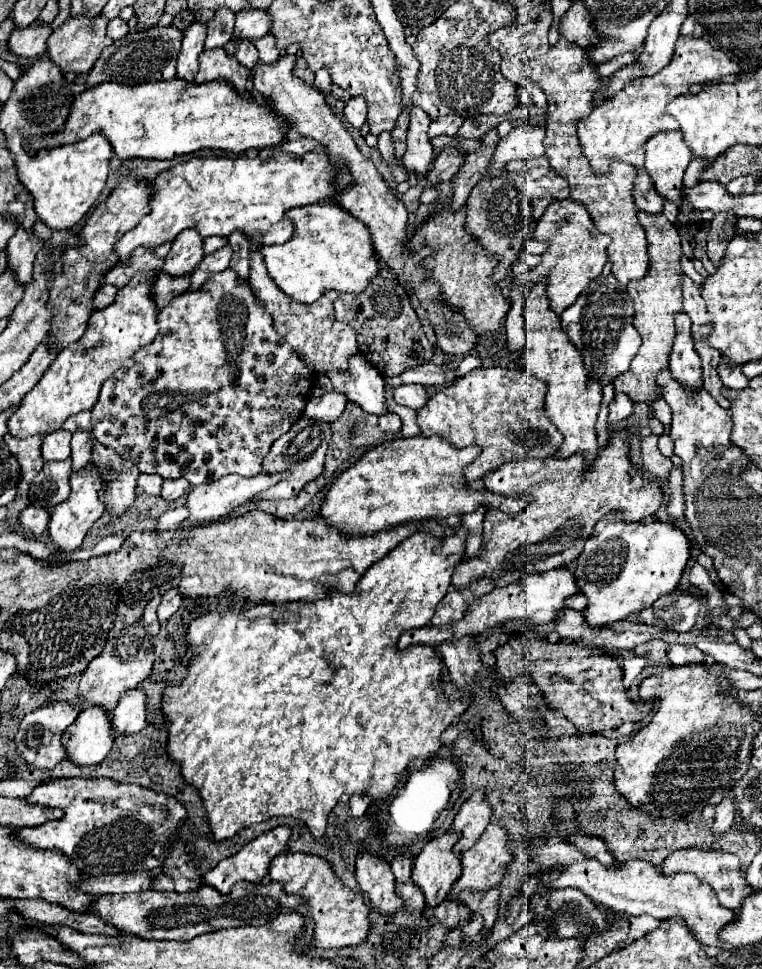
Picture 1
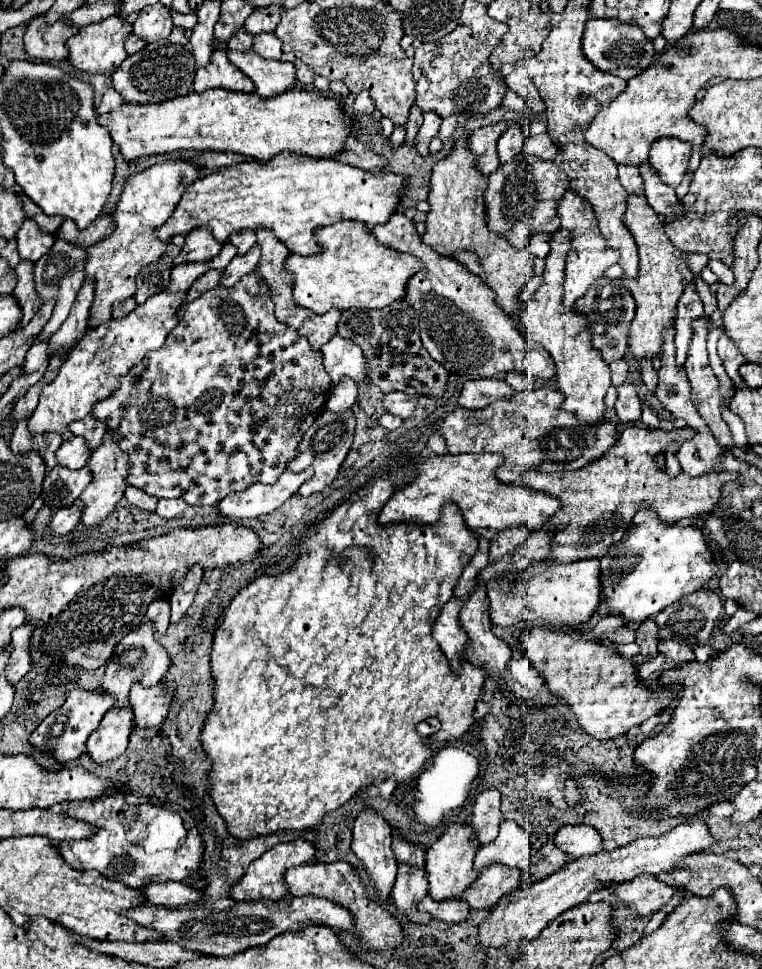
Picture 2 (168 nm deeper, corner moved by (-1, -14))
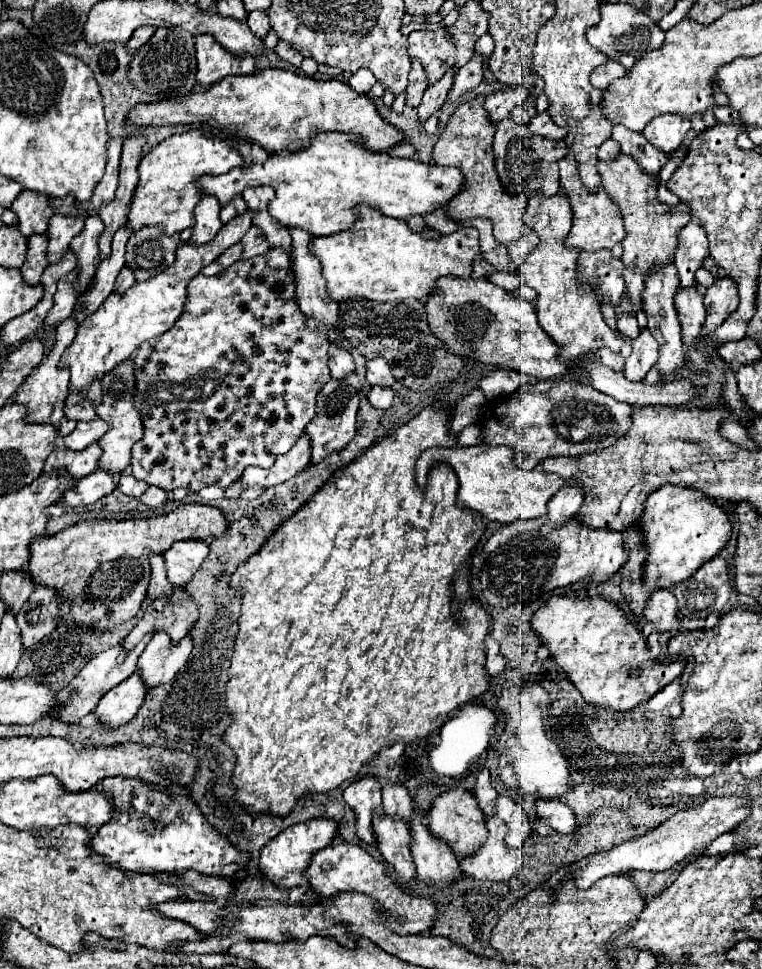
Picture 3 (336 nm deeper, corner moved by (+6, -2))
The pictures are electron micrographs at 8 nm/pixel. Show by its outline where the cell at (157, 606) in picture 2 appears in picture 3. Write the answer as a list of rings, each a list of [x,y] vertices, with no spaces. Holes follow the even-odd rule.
[[[154,554],[150,556],[150,568],[152,568],[152,576],[150,576],[150,584],[148,584],[148,594],[152,598],[160,598],[160,596],[170,596],[172,586],[168,584],[166,578],[166,566],[164,566],[164,556]]]

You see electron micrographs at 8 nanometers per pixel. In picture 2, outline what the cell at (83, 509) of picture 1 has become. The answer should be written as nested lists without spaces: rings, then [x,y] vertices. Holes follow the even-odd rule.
[[[109,432],[105,434],[103,444],[97,450],[91,452],[91,458],[87,462],[87,468],[93,474],[93,482],[85,488],[85,492],[79,498],[83,502],[79,528],[83,528],[83,530],[91,530],[95,526],[101,526],[101,522],[113,512],[115,504],[123,498],[123,492],[127,488],[127,484],[125,484],[125,476],[127,476],[127,456],[119,450],[117,440],[115,440],[115,434],[109,434]]]

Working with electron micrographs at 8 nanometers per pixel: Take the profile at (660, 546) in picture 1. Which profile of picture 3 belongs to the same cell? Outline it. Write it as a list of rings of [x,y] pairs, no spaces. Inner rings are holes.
[[[666,484],[648,496],[640,530],[648,550],[644,584],[650,588],[670,588],[672,584],[688,580],[726,546],[732,534],[732,522],[724,506],[710,496],[694,488]]]

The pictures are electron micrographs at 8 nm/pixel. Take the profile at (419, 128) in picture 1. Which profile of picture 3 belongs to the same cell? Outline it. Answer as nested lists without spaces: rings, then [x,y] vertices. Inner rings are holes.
[[[444,74],[438,82],[434,82],[426,90],[422,104],[418,106],[418,120],[420,122],[424,122],[428,116],[432,116],[434,112],[440,110],[440,106],[446,102],[446,94],[450,92],[450,86],[454,84],[452,80],[454,80],[454,74]]]

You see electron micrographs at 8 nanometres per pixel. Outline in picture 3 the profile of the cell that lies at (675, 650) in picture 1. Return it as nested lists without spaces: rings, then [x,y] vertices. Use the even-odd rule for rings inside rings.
[[[652,590],[644,608],[644,616],[648,618],[648,622],[654,622],[660,632],[676,628],[676,598],[672,590]]]

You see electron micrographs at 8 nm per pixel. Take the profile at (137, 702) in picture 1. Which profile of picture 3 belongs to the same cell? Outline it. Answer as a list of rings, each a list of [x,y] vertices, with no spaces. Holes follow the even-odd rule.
[[[166,632],[154,634],[138,660],[138,668],[142,670],[142,678],[148,684],[148,688],[170,682],[176,676],[176,672],[186,664],[190,652],[192,638],[188,634],[176,644],[168,638]]]

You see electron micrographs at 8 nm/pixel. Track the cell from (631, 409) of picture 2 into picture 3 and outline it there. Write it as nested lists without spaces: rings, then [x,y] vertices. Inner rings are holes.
[[[648,328],[640,330],[640,336],[632,342],[632,354],[626,358],[624,376],[632,382],[644,380],[646,372],[658,362],[658,342]]]

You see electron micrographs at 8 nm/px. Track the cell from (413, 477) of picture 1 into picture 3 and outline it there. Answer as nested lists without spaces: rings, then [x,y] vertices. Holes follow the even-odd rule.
[[[468,446],[468,448],[428,448],[416,462],[416,482],[420,488],[426,486],[426,474],[438,462],[448,462],[456,470],[460,480],[458,488],[458,506],[478,510],[484,520],[494,522],[516,522],[516,520],[532,520],[546,516],[548,500],[566,484],[562,476],[550,474],[542,468],[536,470],[522,470],[514,466],[514,450],[510,446]]]

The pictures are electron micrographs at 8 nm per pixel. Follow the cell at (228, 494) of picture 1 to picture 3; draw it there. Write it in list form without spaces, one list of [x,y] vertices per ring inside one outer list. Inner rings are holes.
[[[302,434],[286,456],[276,458],[272,468],[268,468],[268,470],[258,468],[258,466],[246,468],[242,474],[242,484],[244,484],[244,488],[252,488],[256,484],[270,488],[270,486],[290,480],[292,476],[302,472],[308,464],[310,464],[310,436]]]

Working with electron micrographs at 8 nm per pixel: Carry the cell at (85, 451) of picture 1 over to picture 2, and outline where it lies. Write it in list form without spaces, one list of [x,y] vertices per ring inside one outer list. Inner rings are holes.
[[[89,414],[89,416],[85,416],[83,420],[77,420],[77,422],[69,424],[69,430],[71,430],[75,436],[85,438],[85,444],[89,446],[89,450],[95,450],[97,446],[101,446],[107,428],[105,428],[103,422],[95,420],[95,418]]]

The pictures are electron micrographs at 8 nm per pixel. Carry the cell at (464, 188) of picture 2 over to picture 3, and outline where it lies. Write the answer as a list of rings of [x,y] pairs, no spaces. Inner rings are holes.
[[[476,96],[470,102],[460,104],[452,112],[446,128],[442,130],[434,146],[432,162],[442,166],[456,166],[464,174],[464,190],[448,202],[448,210],[446,210],[448,218],[456,218],[456,220],[490,218],[494,222],[494,238],[508,246],[528,230],[528,226],[522,222],[522,214],[526,210],[528,198],[524,194],[518,196],[506,194],[506,190],[502,190],[502,184],[498,182],[498,174],[494,170],[494,150],[492,150],[496,124],[490,122],[484,110],[484,98],[486,96]]]

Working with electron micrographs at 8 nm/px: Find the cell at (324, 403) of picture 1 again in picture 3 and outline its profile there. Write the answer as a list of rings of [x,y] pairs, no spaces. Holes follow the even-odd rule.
[[[330,346],[330,370],[332,378],[346,378],[350,372],[354,372],[354,360],[348,350],[342,346]]]

